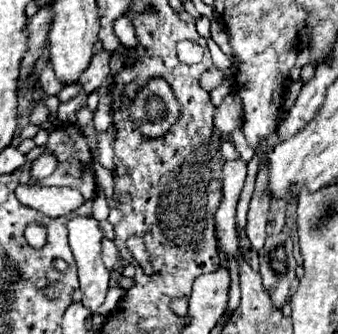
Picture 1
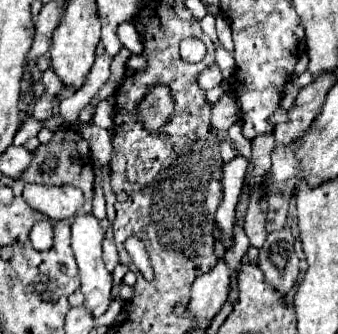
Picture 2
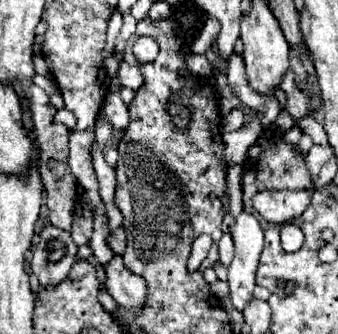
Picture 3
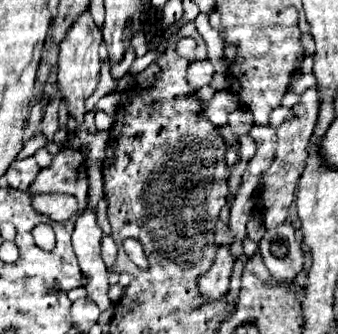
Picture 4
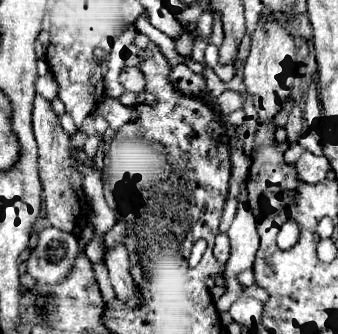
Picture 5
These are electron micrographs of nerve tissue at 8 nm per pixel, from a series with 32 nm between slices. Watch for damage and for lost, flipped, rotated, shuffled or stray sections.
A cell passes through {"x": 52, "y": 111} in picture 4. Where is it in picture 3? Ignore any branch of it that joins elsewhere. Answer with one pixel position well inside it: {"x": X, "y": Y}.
{"x": 296, "y": 104}

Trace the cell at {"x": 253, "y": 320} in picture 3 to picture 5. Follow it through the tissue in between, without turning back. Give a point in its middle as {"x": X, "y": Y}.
{"x": 246, "y": 310}

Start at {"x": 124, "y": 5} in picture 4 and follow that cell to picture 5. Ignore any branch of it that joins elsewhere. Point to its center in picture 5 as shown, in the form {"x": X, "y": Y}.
{"x": 226, "y": 2}

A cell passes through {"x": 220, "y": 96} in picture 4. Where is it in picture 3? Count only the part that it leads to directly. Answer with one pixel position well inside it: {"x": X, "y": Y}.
{"x": 111, "y": 107}

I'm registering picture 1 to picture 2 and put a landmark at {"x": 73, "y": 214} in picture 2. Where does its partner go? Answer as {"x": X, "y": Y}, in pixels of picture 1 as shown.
{"x": 71, "y": 214}

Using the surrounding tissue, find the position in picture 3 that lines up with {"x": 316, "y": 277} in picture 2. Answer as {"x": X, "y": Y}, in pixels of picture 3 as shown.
{"x": 15, "y": 274}

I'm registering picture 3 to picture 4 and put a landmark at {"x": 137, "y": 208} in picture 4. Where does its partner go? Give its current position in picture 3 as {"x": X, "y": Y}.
{"x": 193, "y": 205}

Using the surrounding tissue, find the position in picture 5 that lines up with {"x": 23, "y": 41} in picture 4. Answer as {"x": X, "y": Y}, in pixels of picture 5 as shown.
{"x": 335, "y": 35}

